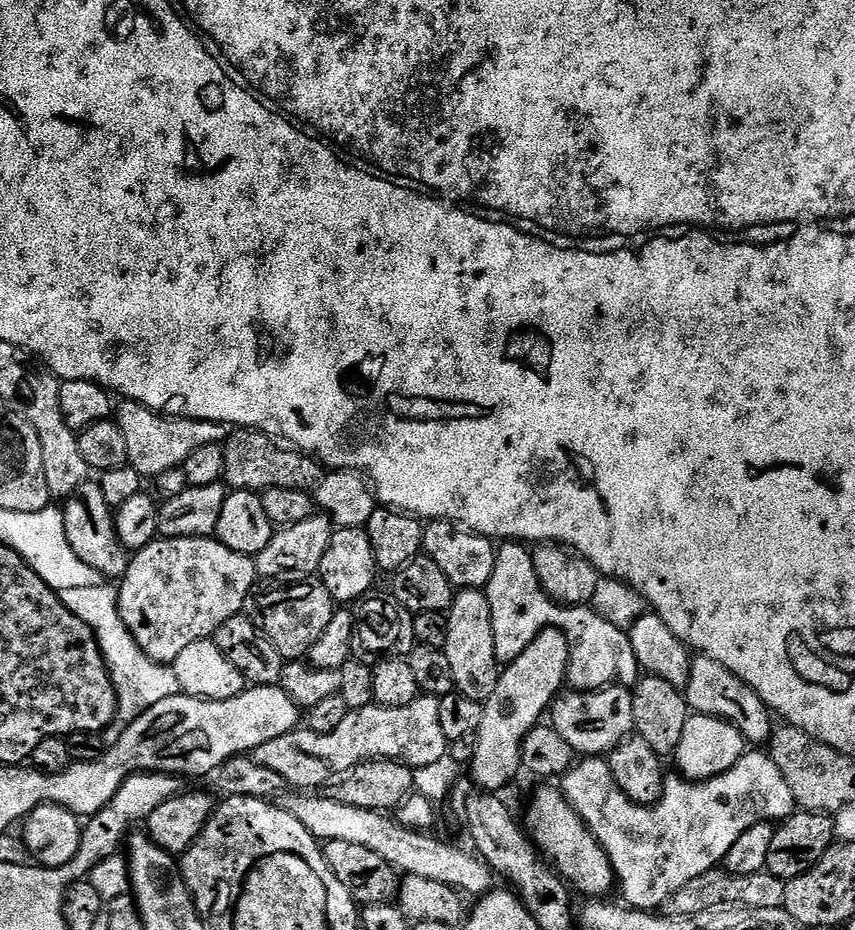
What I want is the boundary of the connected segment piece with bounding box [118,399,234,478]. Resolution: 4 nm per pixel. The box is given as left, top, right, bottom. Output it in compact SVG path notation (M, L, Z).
M125 399L118 408L118 423L126 434L126 446L130 449L128 464L145 478L155 478L166 474L166 470L181 467L194 450L211 444L223 444L232 435L233 425L209 420L167 420L167 415L155 412L145 404Z

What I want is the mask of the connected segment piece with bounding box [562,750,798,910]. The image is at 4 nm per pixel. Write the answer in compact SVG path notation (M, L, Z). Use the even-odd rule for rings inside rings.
M752 750L738 761L734 766L730 766L730 770L726 770L722 774L718 774L709 780L695 781L685 778L683 775L669 775L664 781L664 793L659 802L654 805L636 804L630 798L626 798L626 794L618 786L618 782L614 782L614 774L610 774L610 766L607 759L604 758L584 758L579 762L573 763L572 769L565 772L562 777L562 791L564 797L568 799L572 808L583 818L584 823L593 834L596 840L604 848L604 852L612 862L612 869L616 874L618 881L618 890L624 894L623 903L630 908L642 908L645 910L659 909L669 900L678 890L682 890L682 886L686 886L686 882L691 882L694 878L698 878L698 874L706 874L713 871L723 861L724 855L730 850L730 846L734 846L734 842L738 842L738 838L742 838L742 834L746 834L746 830L750 830L750 826L762 824L765 822L783 822L797 811L798 805L794 794L790 794L790 786L786 786L786 778L782 778L782 770L778 770L778 766L774 766L771 755L764 750Z

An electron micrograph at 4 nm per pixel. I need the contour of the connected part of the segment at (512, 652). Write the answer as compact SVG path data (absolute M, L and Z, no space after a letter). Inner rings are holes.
M504 542L499 545L494 562L494 574L490 577L486 591L494 622L494 648L501 665L506 666L511 660L518 658L518 654L522 654L522 650L526 650L526 646L534 642L534 638L543 628L561 628L572 646L567 683L575 691L596 692L599 688L607 688L615 684L632 686L641 679L642 669L634 654L634 646L630 642L628 632L614 626L606 618L600 617L591 607L565 606L556 603L540 584L538 570L534 568L534 558L527 543Z

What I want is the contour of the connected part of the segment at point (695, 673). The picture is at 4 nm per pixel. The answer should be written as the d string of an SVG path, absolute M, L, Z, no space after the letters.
M692 656L692 670L686 689L688 707L693 713L702 716L717 716L729 720L744 735L752 746L764 746L771 741L774 731L773 713L762 702L755 690L742 678L738 678L726 666L714 662L708 656Z

